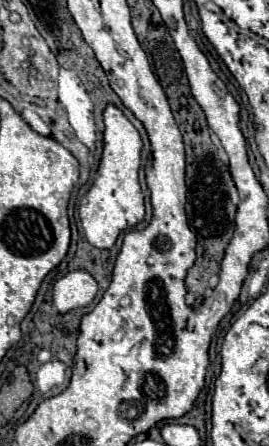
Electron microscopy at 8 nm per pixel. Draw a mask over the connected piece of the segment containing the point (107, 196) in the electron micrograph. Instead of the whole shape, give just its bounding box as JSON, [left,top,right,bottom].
[79,105,145,249]

